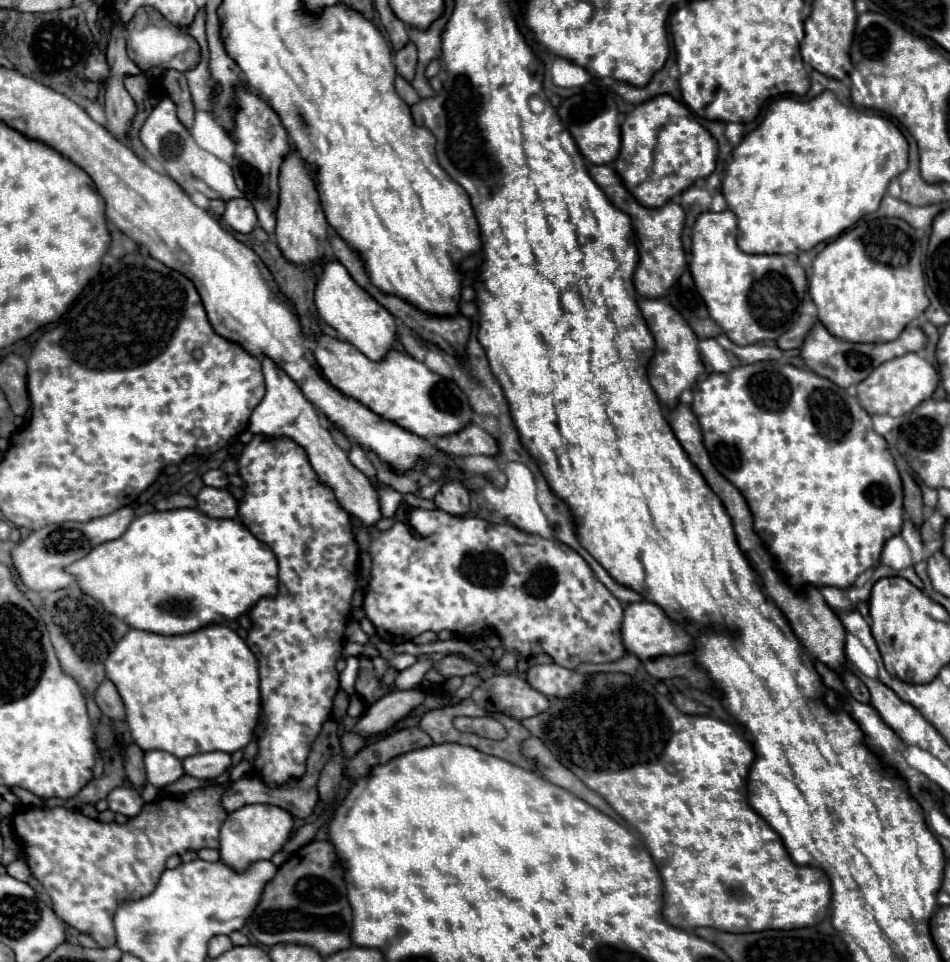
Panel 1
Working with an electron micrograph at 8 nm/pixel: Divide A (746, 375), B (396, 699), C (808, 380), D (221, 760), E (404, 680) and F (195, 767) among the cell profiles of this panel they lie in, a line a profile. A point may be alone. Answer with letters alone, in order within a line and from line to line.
A C
B
D F
E

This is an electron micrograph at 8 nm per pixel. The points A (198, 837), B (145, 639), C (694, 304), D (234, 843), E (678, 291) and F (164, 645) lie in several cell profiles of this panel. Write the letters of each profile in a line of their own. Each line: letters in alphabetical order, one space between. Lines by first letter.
A
B F
C E
D

